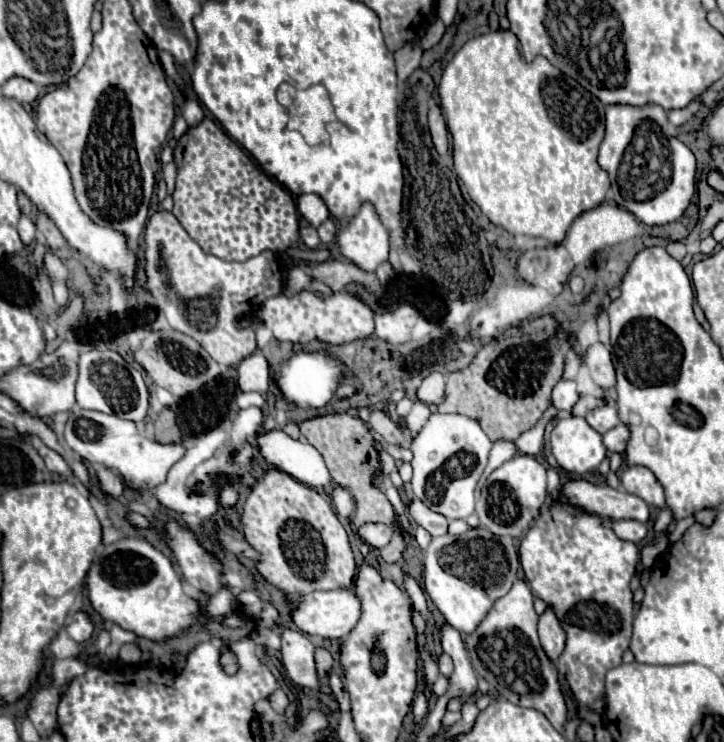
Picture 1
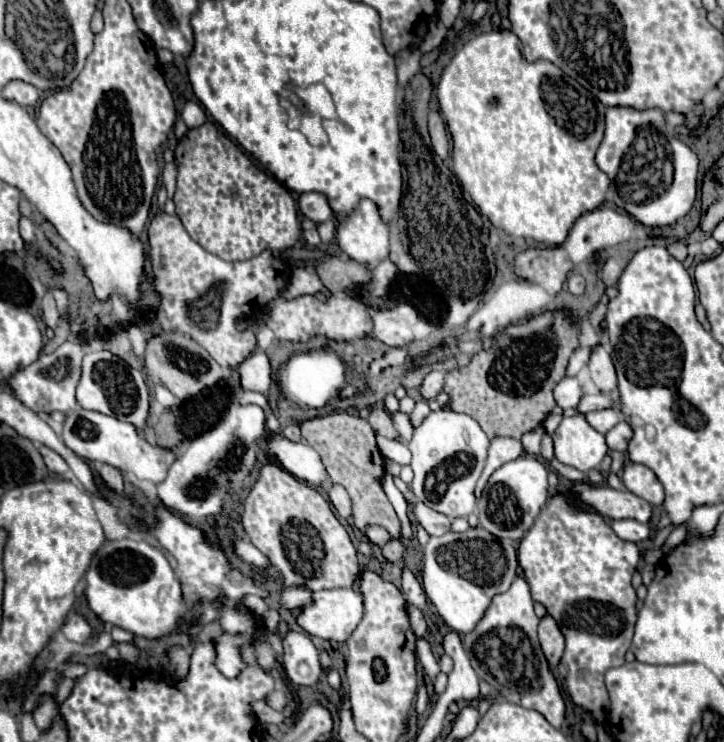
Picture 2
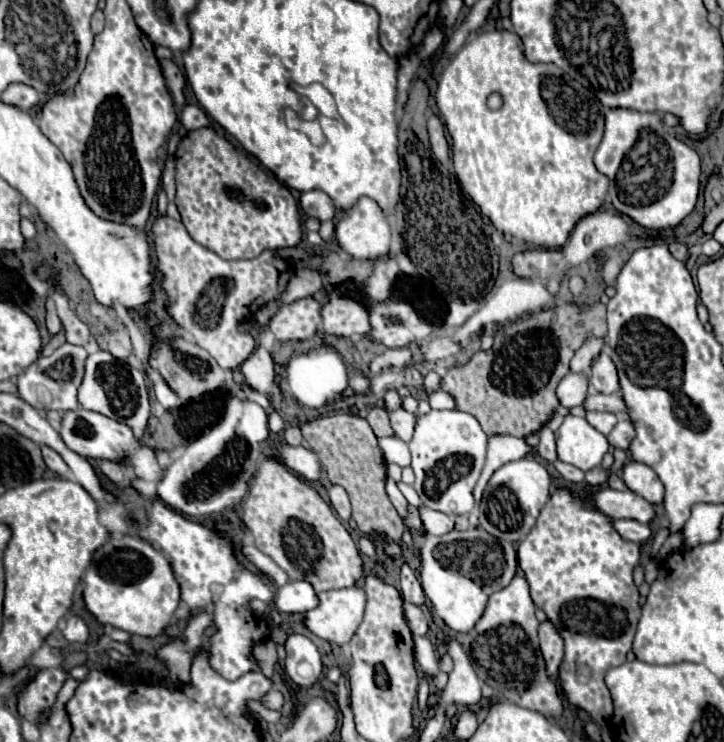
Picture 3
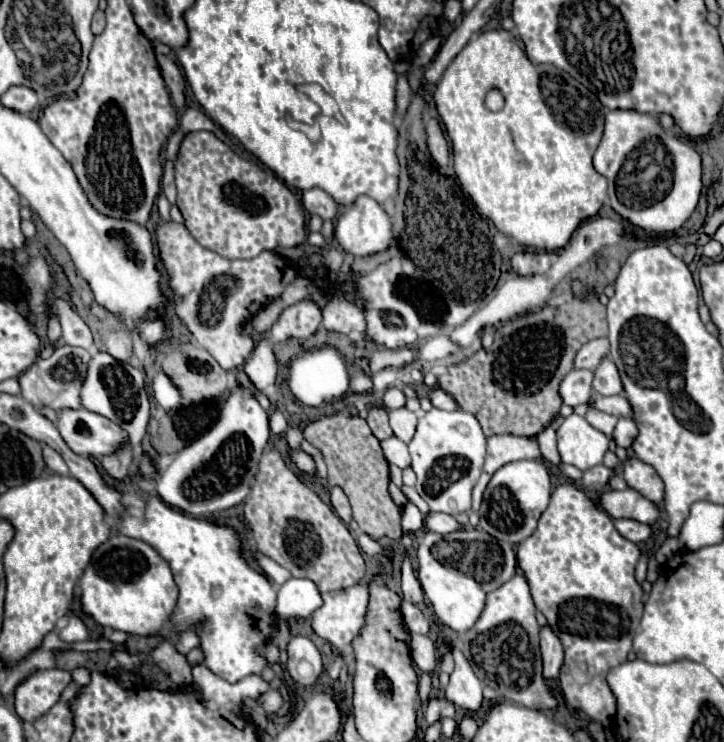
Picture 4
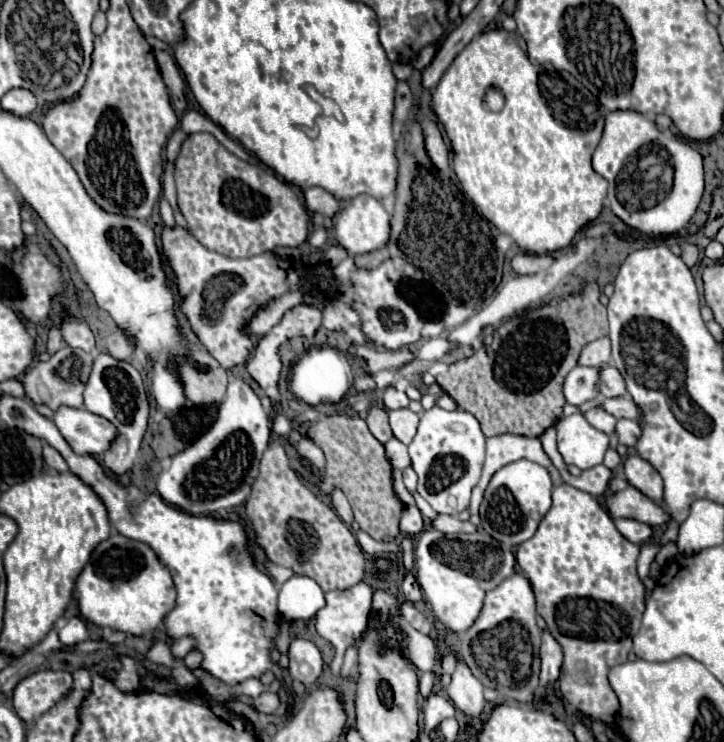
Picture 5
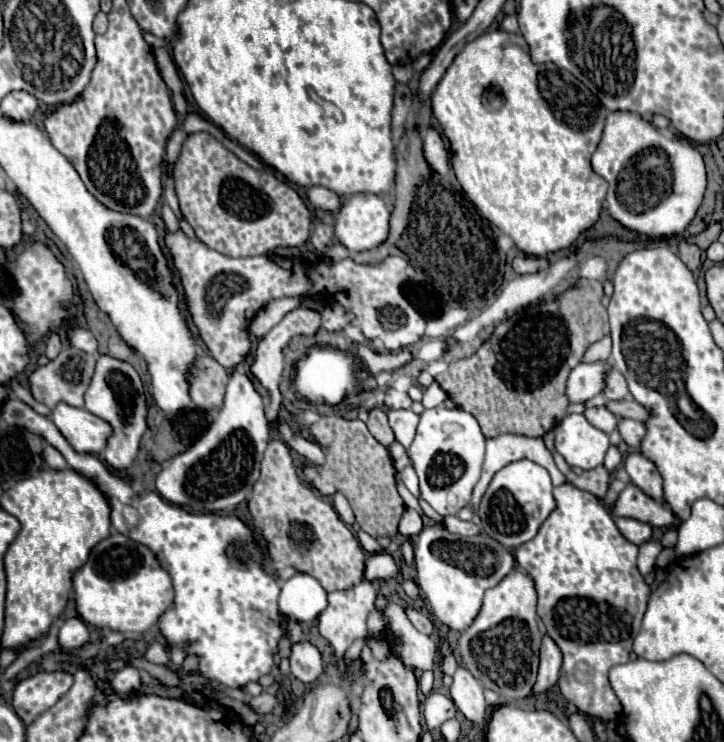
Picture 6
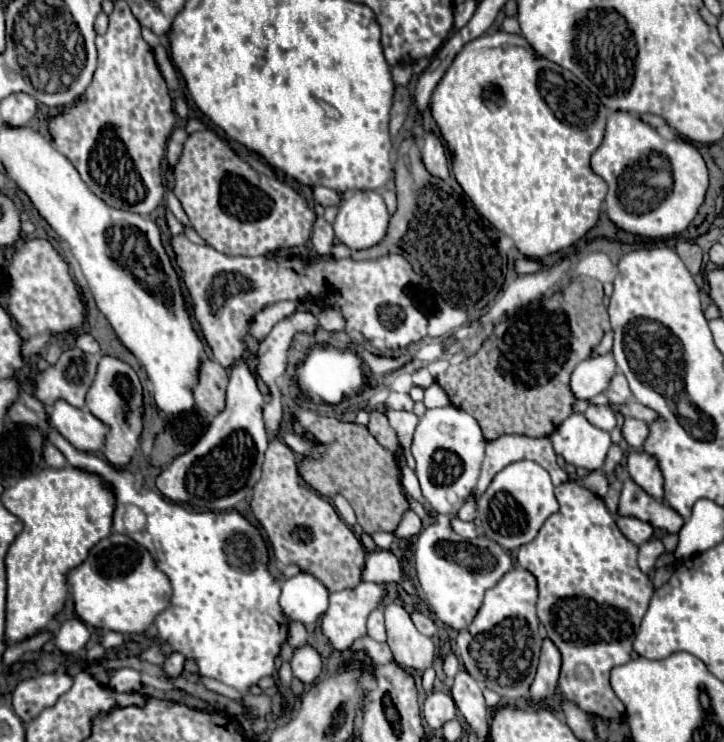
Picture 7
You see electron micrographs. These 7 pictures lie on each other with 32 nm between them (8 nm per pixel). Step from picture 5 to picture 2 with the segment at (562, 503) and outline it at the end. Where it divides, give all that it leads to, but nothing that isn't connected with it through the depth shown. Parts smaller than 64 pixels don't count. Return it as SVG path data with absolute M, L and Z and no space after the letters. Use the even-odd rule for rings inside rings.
M564 494L550 498L518 548L518 562L532 590L532 598L546 606L546 612L560 624L566 638L566 650L556 666L556 672L564 680L572 702L586 708L598 722L604 722L608 716L604 674L608 668L624 664L624 654L632 644L636 624L636 592L632 588L632 574L638 560L640 550L634 542L620 540L600 514L572 506Z

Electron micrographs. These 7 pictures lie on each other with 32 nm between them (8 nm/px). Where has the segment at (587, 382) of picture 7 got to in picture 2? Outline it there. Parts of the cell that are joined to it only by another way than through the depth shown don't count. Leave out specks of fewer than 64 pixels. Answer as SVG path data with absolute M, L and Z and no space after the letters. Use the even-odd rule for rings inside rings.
M564 378L554 388L556 406L560 406L562 410L576 408L578 402L580 402L580 398L582 398L582 390L580 390L580 384L578 384L576 378Z

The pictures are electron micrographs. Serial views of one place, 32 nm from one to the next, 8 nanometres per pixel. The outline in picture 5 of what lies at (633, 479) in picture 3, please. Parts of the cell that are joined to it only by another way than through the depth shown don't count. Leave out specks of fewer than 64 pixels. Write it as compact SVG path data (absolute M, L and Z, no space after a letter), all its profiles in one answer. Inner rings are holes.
M632 454L624 460L624 474L630 486L638 488L656 504L662 502L662 478L652 464L642 460L638 454Z

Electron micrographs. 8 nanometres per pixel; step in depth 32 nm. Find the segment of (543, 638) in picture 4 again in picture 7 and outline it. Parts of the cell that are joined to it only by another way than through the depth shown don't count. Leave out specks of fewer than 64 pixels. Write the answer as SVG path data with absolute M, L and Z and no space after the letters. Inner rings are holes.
M544 638L536 680L530 688L530 700L542 702L544 698L554 694L554 688L558 684L558 674L560 674L560 662L562 660L560 660L558 648L554 646L554 642L550 638Z

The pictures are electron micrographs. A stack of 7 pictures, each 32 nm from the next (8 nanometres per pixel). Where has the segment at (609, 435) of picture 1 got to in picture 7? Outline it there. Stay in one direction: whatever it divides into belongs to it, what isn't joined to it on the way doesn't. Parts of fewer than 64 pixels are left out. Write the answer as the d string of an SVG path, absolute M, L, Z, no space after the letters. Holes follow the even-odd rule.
M626 418L622 422L622 436L624 440L632 446L632 448L642 448L646 436L648 436L648 424L642 420L634 420L634 418Z

